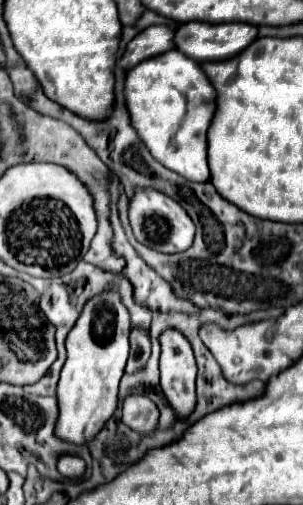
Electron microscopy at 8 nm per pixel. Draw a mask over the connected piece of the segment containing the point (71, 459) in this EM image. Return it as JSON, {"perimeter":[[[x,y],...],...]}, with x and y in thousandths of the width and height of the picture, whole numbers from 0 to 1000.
{"perimeter":[[[215,899],[195,907],[188,915],[188,931],[215,943],[215,947],[267,947],[281,939],[281,911],[261,903],[234,903]]]}

